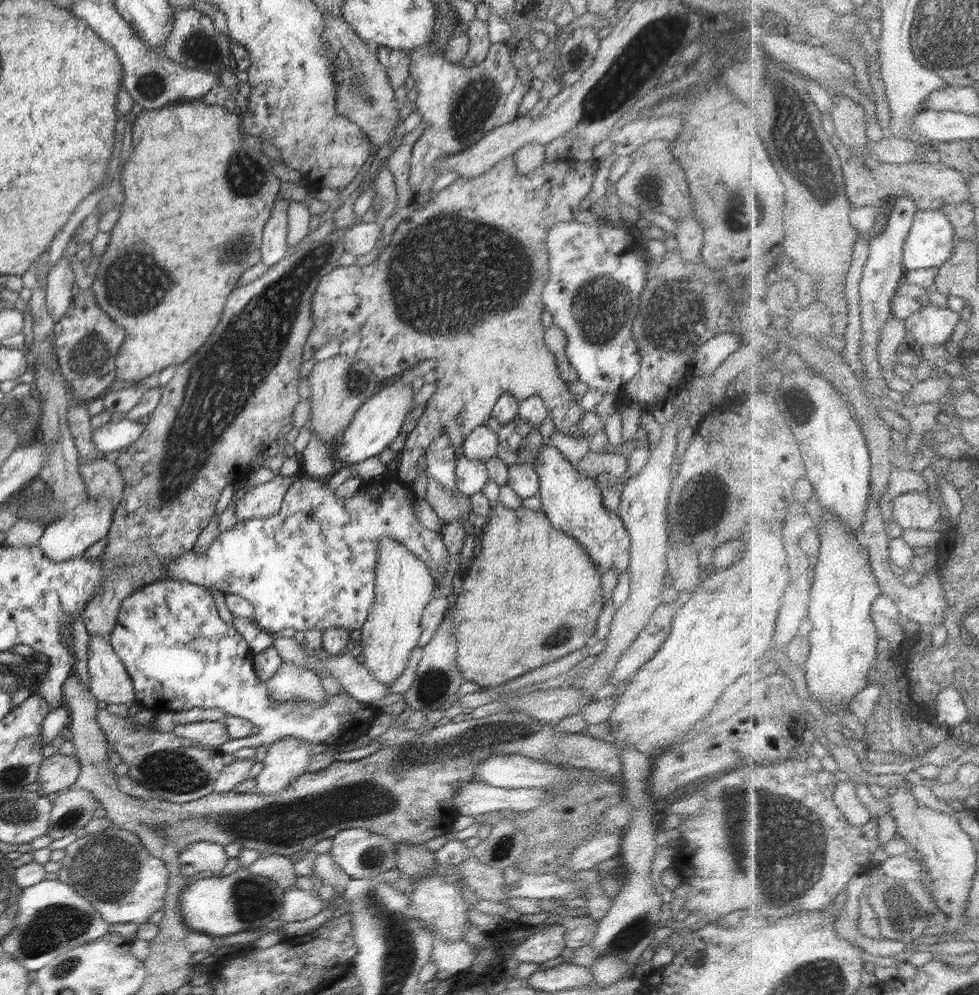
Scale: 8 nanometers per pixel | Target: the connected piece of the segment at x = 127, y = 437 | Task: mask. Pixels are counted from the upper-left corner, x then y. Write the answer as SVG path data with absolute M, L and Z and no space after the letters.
M128 418L118 422L110 421L92 431L92 442L96 450L104 455L114 450L121 451L138 440L144 426Z

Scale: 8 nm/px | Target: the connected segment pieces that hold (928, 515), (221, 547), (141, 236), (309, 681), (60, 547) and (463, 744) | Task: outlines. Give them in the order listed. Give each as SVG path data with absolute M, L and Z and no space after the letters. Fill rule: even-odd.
M910 492L893 501L894 519L904 528L932 530L942 520L942 508L926 493Z
M388 469L382 480L363 484L352 495L338 498L327 480L294 479L284 495L280 512L275 517L238 521L212 542L206 553L198 556L192 549L166 562L164 580L200 584L204 588L216 587L224 595L238 595L254 606L252 620L271 634L286 628L296 631L344 628L353 631L361 628L374 604L374 584L378 566L378 546L387 537L416 554L430 570L432 578L443 578L442 572L450 564L450 554L444 546L443 536L420 523L414 513L414 502L408 486L395 471Z
M200 99L190 101L177 101L166 104L159 109L142 109L134 124L132 124L132 154L124 163L122 172L122 186L126 200L121 205L122 214L114 228L110 231L111 238L106 251L102 256L100 267L96 273L96 280L91 287L96 296L96 303L105 314L119 326L122 326L127 333L126 339L122 342L116 356L116 380L122 380L127 384L140 382L147 376L159 373L168 366L181 365L187 361L200 346L214 332L216 324L220 322L224 304L232 290L238 286L238 278L242 272L246 272L250 266L261 262L260 242L262 242L263 228L272 214L275 204L275 197L282 181L274 175L271 160L262 151L249 146L244 141L244 132L241 128L241 110L230 111L222 103L208 105Z
M282 662L267 685L270 698L278 702L288 700L310 700L310 702L326 702L330 699L322 688L320 675L309 671L306 667L296 666L293 662Z
M88 497L86 502L80 503L80 506L72 511L68 511L60 520L48 524L37 546L40 546L44 555L52 561L62 562L64 559L76 558L108 535L114 512L114 505L112 505L110 497L102 497L102 499Z
M73 668L72 672L70 672L70 676L66 678L64 686L62 686L62 690L62 696L64 696L64 700L66 700L66 706L68 706L68 710L70 710L70 725L67 726L69 730L68 732L72 734L72 742L74 743L74 747L76 748L75 758L80 764L81 769L79 778L71 788L89 791L94 796L94 799L97 799L97 802L106 811L105 818L107 818L112 823L113 827L128 830L136 834L136 836L138 836L138 838L142 840L142 844L144 844L145 848L149 850L150 854L152 854L152 856L156 856L156 858L160 858L160 860L163 860L165 863L177 861L178 856L180 856L180 852L182 852L182 850L184 850L186 846L188 846L188 844L194 844L194 842L214 842L216 844L222 844L222 846L226 846L226 844L232 844L232 842L238 842L238 844L242 844L242 848L248 848L248 850L258 850L263 852L264 854L288 857L290 854L294 854L294 852L300 852L300 850L304 851L307 849L310 851L311 847L313 847L317 842L320 842L320 840L324 840L324 838L331 839L337 832L354 828L362 828L368 831L376 832L376 834L382 834L382 836L388 836L388 838L390 838L390 840L393 840L395 843L403 842L422 844L427 840L430 840L431 838L442 836L446 834L446 832L451 830L454 820L454 816L452 816L452 814L454 814L455 811L455 809L453 808L452 800L455 796L455 792L457 792L457 789L464 782L477 781L477 775L473 772L474 768L480 762L483 762L490 756L498 756L502 754L520 754L521 756L524 756L528 759L533 759L534 761L549 761L556 766L570 766L578 770L587 769L588 771L597 771L598 773L603 773L604 775L608 776L618 774L622 771L622 761L620 759L621 748L614 745L612 742L610 742L609 739L599 740L591 737L587 733L565 734L562 733L562 731L556 731L554 724L552 723L546 723L544 721L532 718L530 715L525 714L524 712L516 713L504 710L496 714L490 714L490 716L465 719L464 721L458 723L452 722L451 720L443 721L442 723L438 723L437 726L432 727L425 734L409 740L407 744L384 747L374 752L374 754L368 756L367 758L362 758L353 762L335 761L325 770L316 773L308 772L307 774L304 774L302 777L299 777L285 792L282 792L278 795L260 795L259 793L236 794L234 792L221 794L218 792L212 792L211 794L208 794L203 798L194 800L193 802L186 802L184 804L169 802L155 797L150 798L149 800L140 800L138 798L124 795L119 790L119 786L117 784L117 776L116 774L114 774L114 766L112 765L113 756L110 751L110 747L107 744L107 739L104 735L104 731L97 721L97 712L99 711L97 707L98 700L94 698L94 694L90 692L90 688L88 688L86 684L82 683L82 681L75 675ZM440 816L444 816L446 818L446 822L443 822L442 824L440 824L440 822L436 822L436 820L438 820Z

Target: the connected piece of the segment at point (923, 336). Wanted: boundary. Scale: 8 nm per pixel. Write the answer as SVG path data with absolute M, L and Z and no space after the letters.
M930 304L921 312L907 318L911 338L918 348L922 346L946 346L962 321L961 312Z

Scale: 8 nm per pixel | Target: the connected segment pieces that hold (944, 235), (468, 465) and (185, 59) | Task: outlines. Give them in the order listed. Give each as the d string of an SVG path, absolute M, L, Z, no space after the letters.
M941 209L919 210L905 246L908 270L942 268L954 256L959 234Z
M462 457L455 461L456 486L462 495L480 492L489 481L485 461Z
M174 8L174 25L168 31L168 37L161 52L172 61L185 67L202 69L218 74L221 70L235 71L237 61L231 56L232 40L226 34L216 32L212 19L193 8Z

